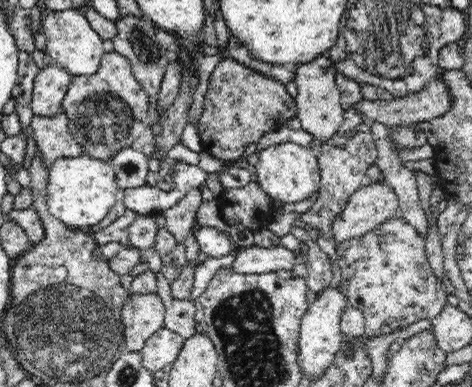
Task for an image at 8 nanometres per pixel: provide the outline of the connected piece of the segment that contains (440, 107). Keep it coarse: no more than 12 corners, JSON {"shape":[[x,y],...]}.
{"shape":[[442,79],[393,101],[354,103],[365,123],[389,128],[447,112]]}

